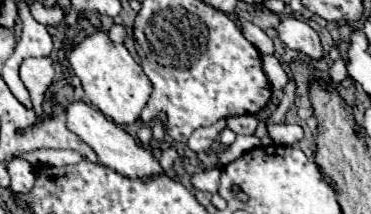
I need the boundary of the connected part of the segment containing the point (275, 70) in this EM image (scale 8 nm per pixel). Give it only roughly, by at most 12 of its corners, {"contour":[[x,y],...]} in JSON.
{"contour":[[273,55],[263,57],[262,69],[270,85],[283,89],[287,73]]}

